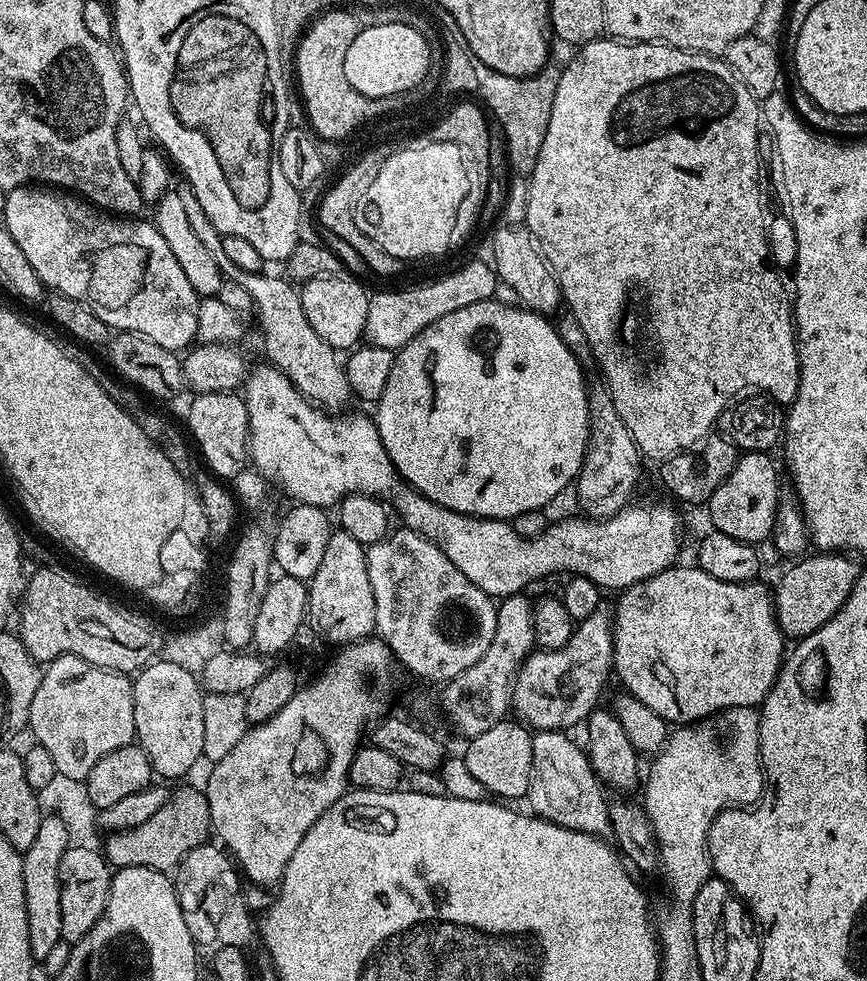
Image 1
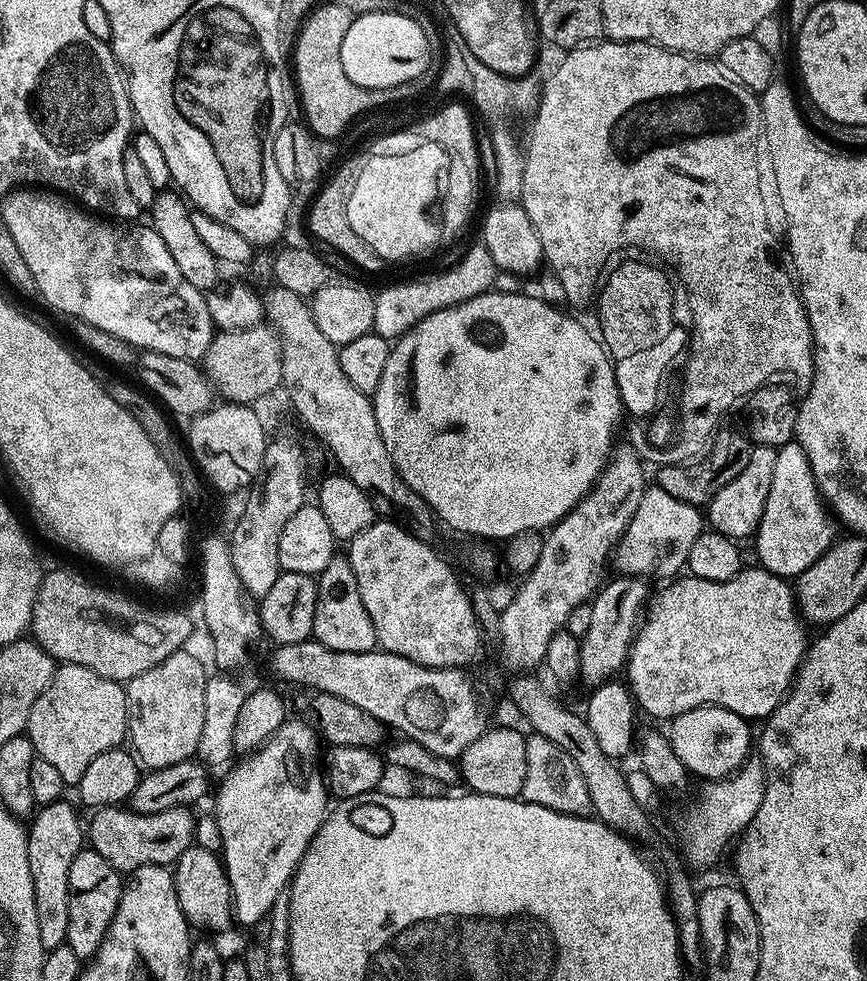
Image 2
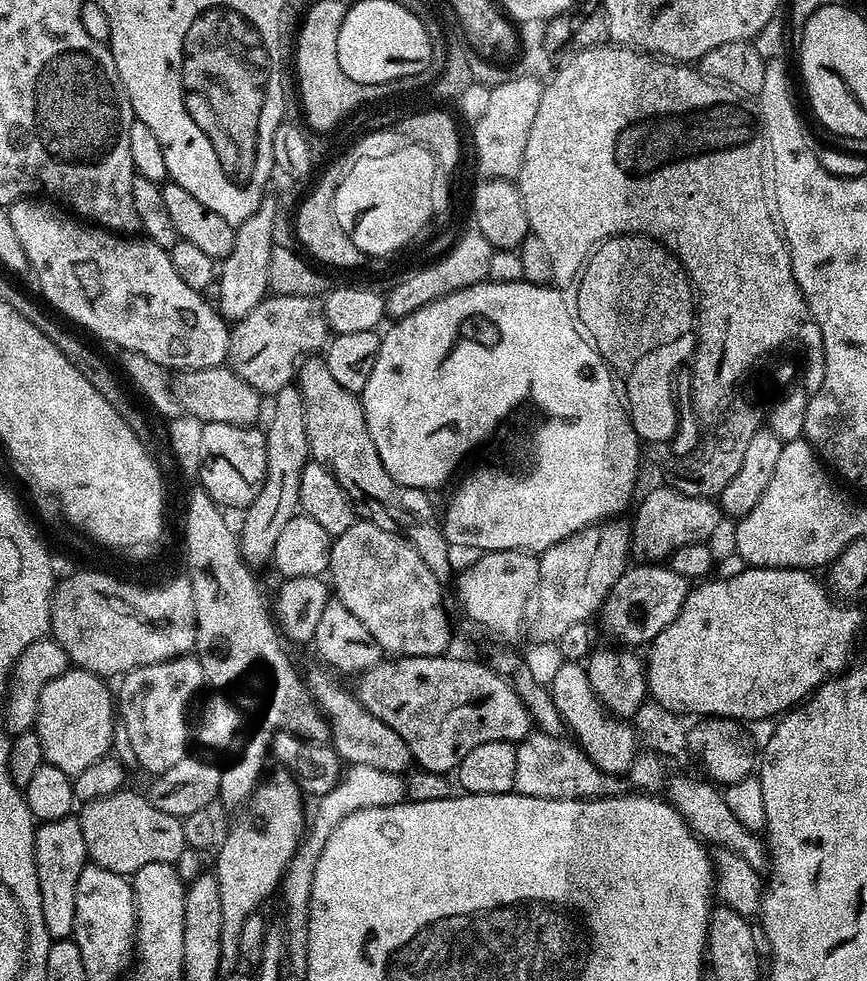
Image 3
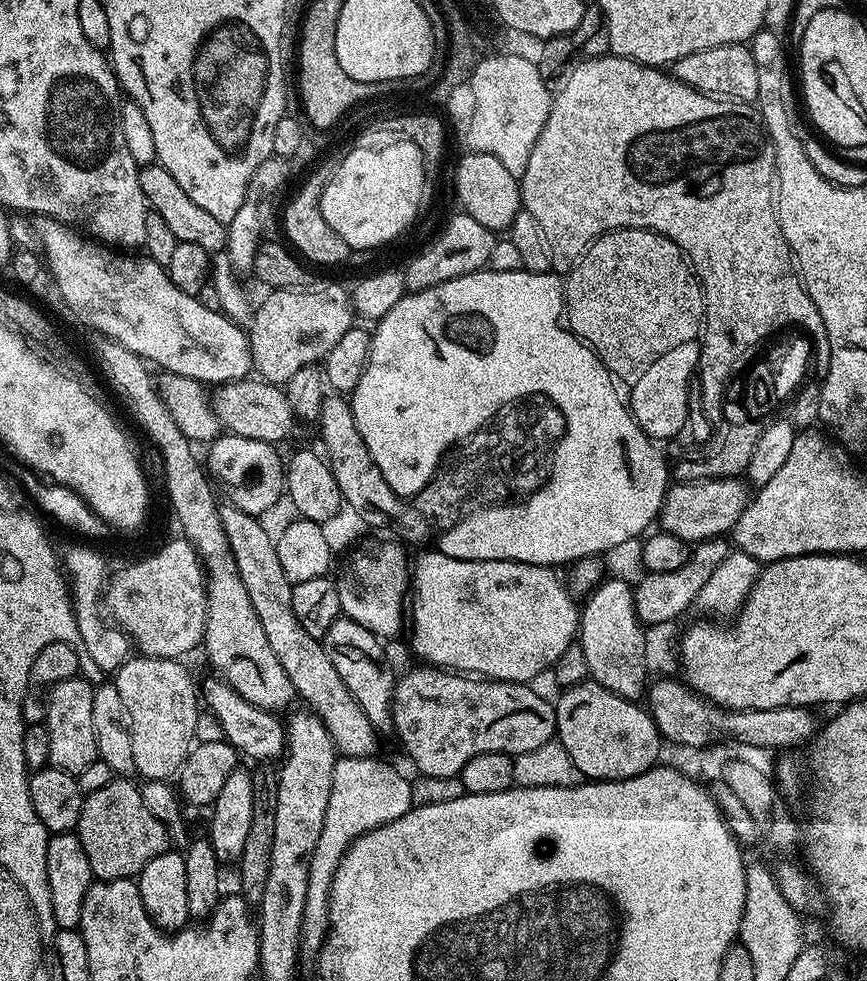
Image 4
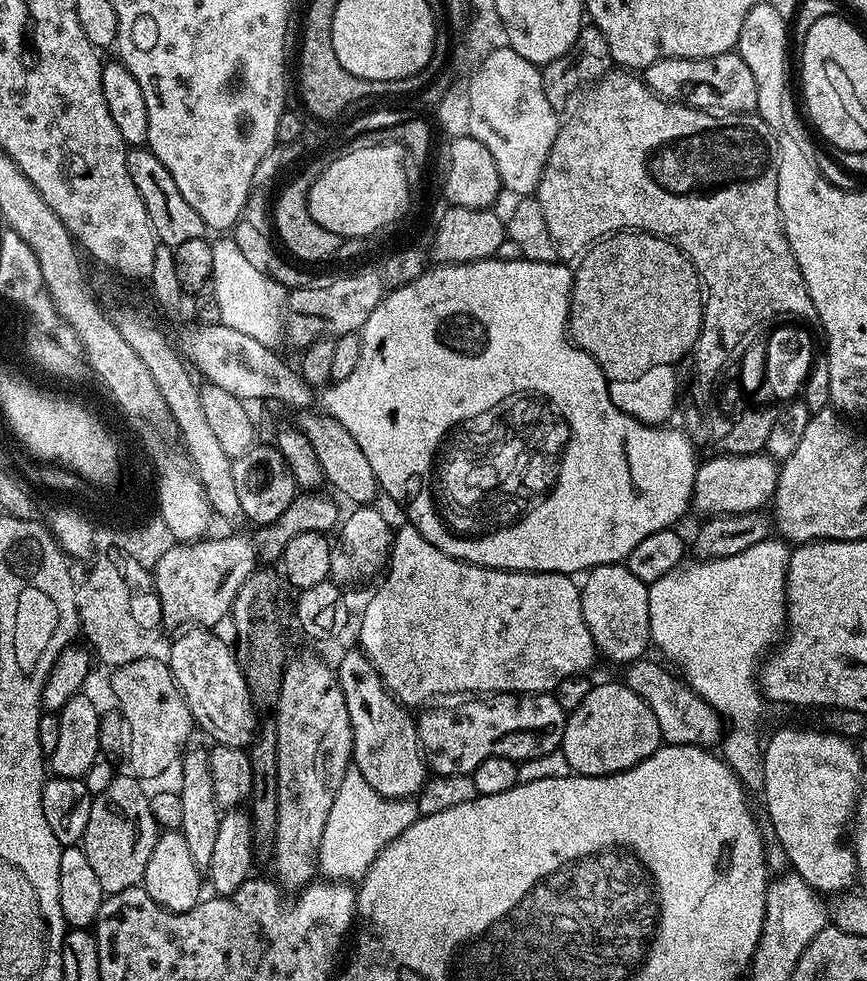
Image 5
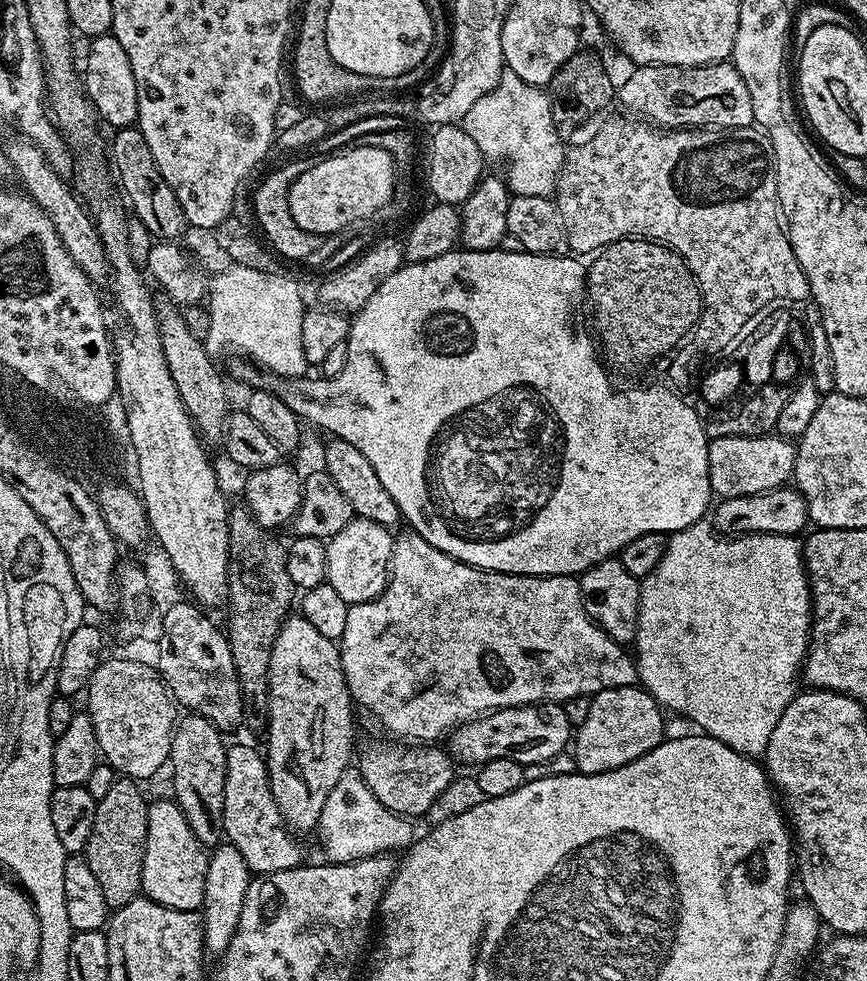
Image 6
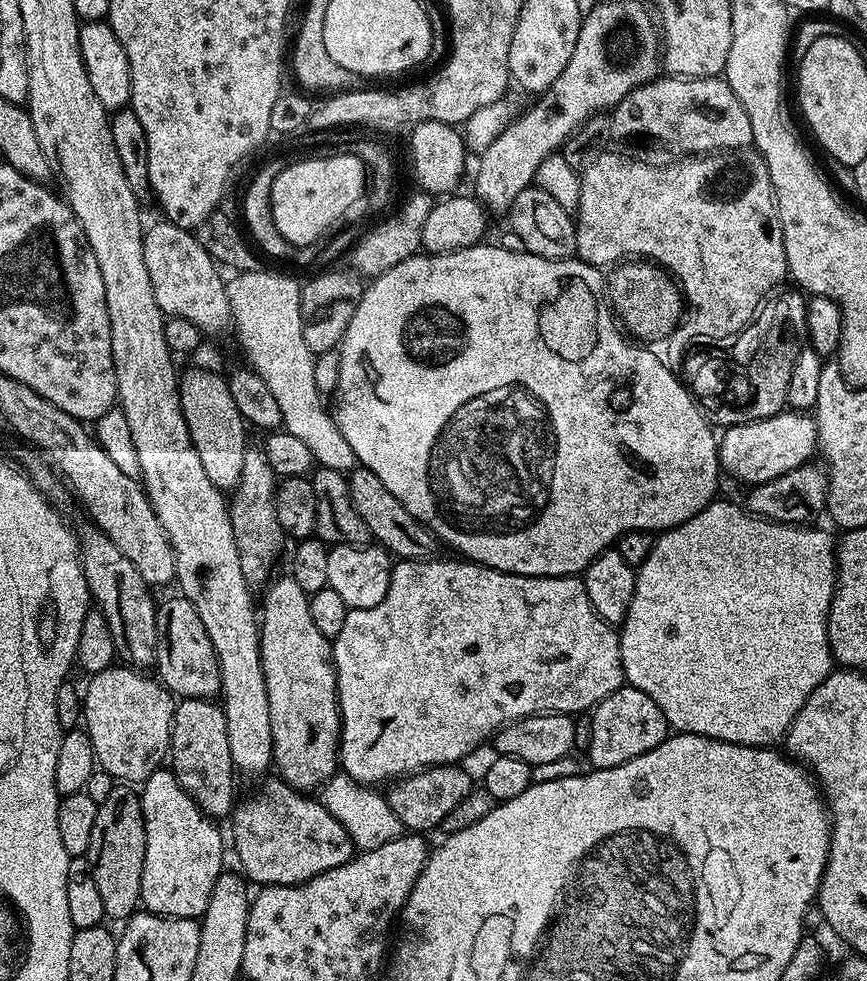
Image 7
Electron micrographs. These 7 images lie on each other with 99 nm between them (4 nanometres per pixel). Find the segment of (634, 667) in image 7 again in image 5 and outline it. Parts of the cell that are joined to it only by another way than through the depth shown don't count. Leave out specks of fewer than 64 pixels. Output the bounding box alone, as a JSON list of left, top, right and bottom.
[648,538,789,790]

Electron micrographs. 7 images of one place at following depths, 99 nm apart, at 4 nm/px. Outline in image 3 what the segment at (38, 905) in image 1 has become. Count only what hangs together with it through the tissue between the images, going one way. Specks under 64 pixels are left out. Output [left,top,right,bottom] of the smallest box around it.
[34,815,89,940]

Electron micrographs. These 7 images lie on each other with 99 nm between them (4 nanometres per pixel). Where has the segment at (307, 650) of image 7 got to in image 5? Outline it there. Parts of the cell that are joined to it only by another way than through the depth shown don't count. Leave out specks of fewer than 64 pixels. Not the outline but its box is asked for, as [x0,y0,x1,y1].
[274,652,352,890]

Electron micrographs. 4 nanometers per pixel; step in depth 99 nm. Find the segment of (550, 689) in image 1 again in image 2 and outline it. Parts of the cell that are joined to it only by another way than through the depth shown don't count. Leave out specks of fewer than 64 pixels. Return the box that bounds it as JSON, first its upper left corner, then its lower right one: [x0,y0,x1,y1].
[579,574,650,686]

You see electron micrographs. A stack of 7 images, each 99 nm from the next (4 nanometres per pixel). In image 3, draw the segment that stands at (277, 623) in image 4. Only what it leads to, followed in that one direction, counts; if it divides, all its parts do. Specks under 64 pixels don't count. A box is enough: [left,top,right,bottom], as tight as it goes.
[305,666,413,775]

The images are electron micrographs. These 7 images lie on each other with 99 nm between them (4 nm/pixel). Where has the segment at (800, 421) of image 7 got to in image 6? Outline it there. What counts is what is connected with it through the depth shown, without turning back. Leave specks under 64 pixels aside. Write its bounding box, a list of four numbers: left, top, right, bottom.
[708,436,796,498]

